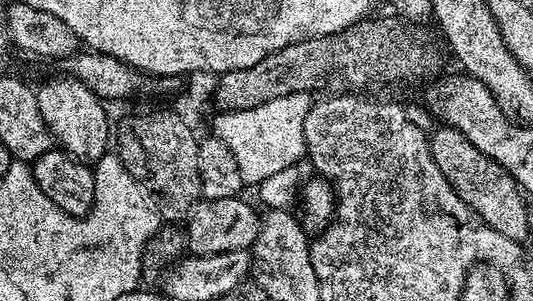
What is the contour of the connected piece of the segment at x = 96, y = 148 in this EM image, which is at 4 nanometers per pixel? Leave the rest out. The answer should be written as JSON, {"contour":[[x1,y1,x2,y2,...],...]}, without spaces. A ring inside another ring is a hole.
{"contour":[[61,74,59,78,42,84,36,91,42,121,46,121,53,140,68,154,79,159,81,163,99,164,102,156,109,154,110,151,110,127,108,131,105,100,99,99,90,88,82,85,82,81,78,81,73,75]]}

